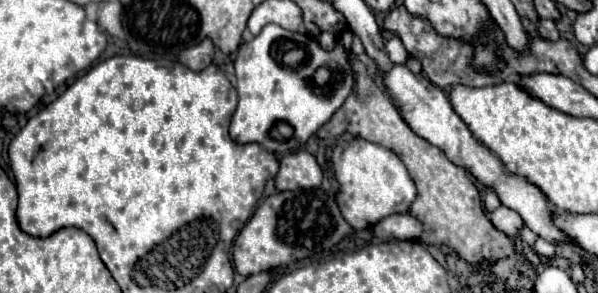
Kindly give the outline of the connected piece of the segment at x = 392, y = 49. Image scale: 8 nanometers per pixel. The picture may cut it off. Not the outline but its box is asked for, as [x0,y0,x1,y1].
[384,36,404,62]

